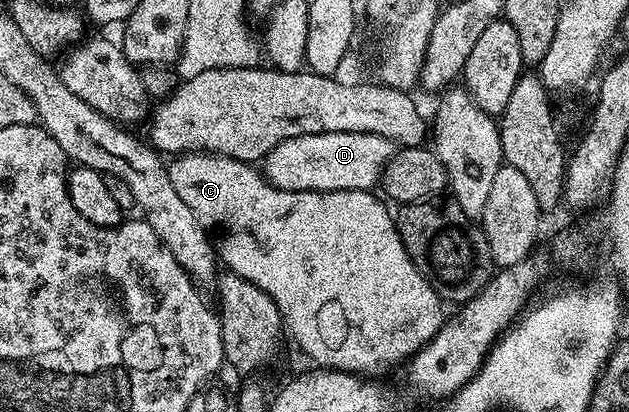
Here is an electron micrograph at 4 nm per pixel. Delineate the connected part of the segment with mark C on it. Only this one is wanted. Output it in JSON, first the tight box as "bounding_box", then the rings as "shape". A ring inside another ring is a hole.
{"bounding_box":[168,152,444,376],"shape":[[[187,152],[175,157],[169,163],[168,169],[170,179],[180,200],[184,200],[184,204],[188,204],[188,208],[192,208],[192,212],[200,220],[202,227],[211,235],[216,236],[216,253],[224,263],[225,269],[236,276],[244,276],[244,280],[256,284],[256,288],[260,288],[264,292],[268,292],[268,296],[272,296],[276,308],[282,314],[285,333],[289,337],[290,334],[294,337],[295,344],[314,361],[311,363],[327,370],[343,370],[359,376],[382,376],[378,374],[392,369],[397,362],[403,361],[402,363],[405,363],[413,358],[421,346],[427,346],[430,343],[432,336],[436,336],[436,332],[442,326],[444,321],[443,299],[408,256],[398,235],[395,215],[392,210],[390,214],[389,208],[391,209],[391,207],[381,197],[378,199],[377,193],[368,190],[337,190],[320,194],[317,190],[281,190],[266,181],[259,171],[257,174],[254,171],[257,169],[251,163],[209,152]]]}

